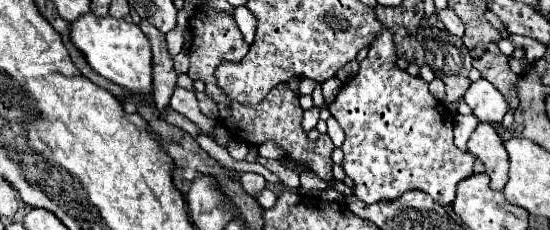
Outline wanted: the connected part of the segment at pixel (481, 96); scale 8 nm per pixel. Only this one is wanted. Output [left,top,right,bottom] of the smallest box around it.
[463,78,509,124]

